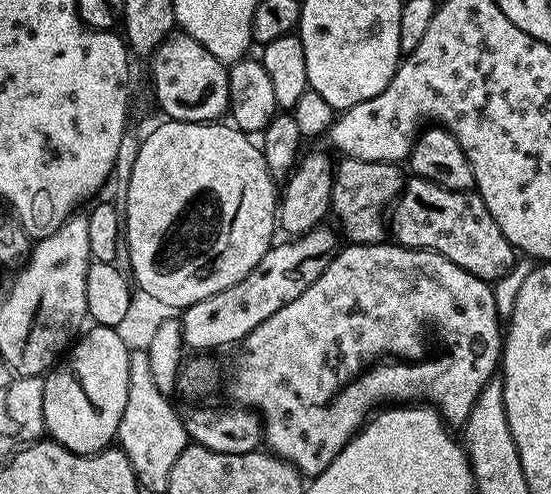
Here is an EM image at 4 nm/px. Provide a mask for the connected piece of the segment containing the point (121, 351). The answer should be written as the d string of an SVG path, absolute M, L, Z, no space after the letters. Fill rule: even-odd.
M98 325L92 328L92 331L84 330L76 338L66 358L52 367L43 379L46 434L78 455L104 451L116 442L129 392L130 350L118 337L116 328Z

